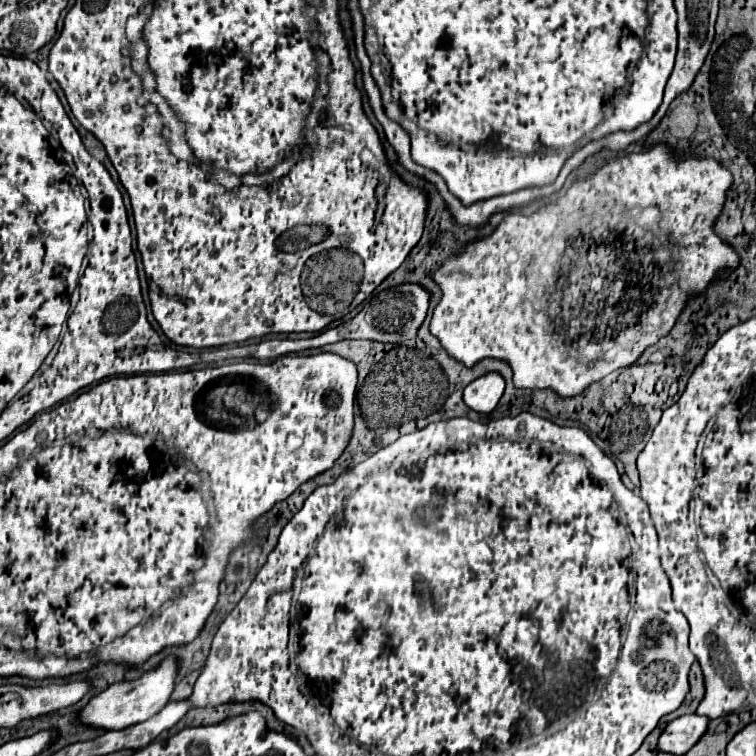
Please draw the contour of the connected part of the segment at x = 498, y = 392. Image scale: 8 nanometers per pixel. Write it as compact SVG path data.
M488 372L470 382L468 388L464 388L464 402L474 412L488 414L496 408L502 394L504 394L504 378L496 372Z

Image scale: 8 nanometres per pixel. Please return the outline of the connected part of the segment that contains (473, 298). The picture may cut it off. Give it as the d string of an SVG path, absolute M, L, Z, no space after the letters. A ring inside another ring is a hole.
M658 144L648 152L628 154L624 158L612 160L590 177L583 179L580 176L575 177L564 192L560 192L564 188L563 186L556 194L548 198L534 200L532 204L528 204L524 208L499 212L503 213L505 217L500 222L500 226L494 230L494 234L490 234L488 238L480 238L480 240L472 242L462 256L450 258L440 270L436 270L432 274L432 278L442 288L442 300L434 308L430 332L442 342L442 346L448 350L450 356L460 360L468 368L474 366L478 360L488 358L488 356L498 358L498 360L506 360L514 370L516 388L532 388L532 390L534 388L552 388L560 396L576 396L588 384L604 378L606 374L634 364L636 358L644 352L644 348L656 344L662 336L666 336L672 330L678 314L682 312L682 306L686 304L686 298L692 294L704 292L704 288L710 284L710 280L720 276L720 272L724 276L728 270L736 268L736 264L738 264L736 252L722 241L713 230L714 218L722 210L722 204L726 200L726 190L730 188L730 184L732 184L732 174L726 168L722 168L716 160L712 160L712 158L704 158L704 160L686 158L684 162L676 162L670 148ZM650 206L656 206L656 214L658 214L656 220L654 220ZM568 250L580 250L580 254L568 252Z

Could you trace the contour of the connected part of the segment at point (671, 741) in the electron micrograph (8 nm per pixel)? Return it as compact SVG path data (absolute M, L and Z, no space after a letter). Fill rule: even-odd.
M690 714L690 716L680 716L672 720L666 730L660 736L660 752L672 752L672 754L686 754L702 736L704 730L708 730L710 718Z

